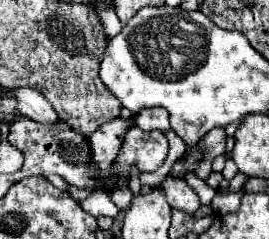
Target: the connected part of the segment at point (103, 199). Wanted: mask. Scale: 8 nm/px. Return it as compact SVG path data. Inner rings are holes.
M95 191L95 193L91 193L87 199L81 201L81 205L83 205L85 213L91 213L91 215L95 215L95 217L105 215L105 217L115 219L115 217L119 215L117 205L111 201L109 193L105 193L105 191Z

